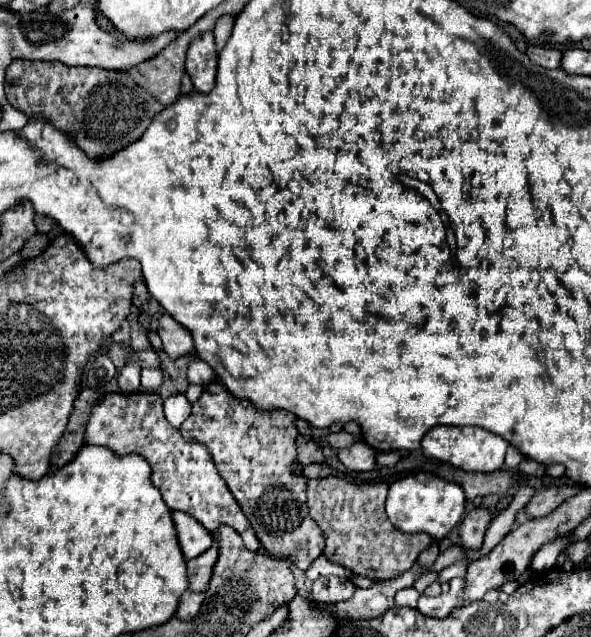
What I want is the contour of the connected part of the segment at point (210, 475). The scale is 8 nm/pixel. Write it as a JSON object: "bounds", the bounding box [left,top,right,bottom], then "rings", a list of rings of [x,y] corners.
{"bounds":[84,392,260,552],"rings":[[[136,392],[130,396],[106,394],[90,412],[84,432],[84,444],[108,446],[108,450],[112,450],[116,456],[142,456],[150,464],[150,480],[160,490],[168,508],[188,512],[210,534],[214,534],[220,526],[230,526],[242,536],[248,550],[258,552],[260,542],[256,540],[252,526],[226,488],[224,480],[220,480],[220,474],[212,458],[208,456],[208,450],[198,442],[188,444],[188,440],[182,438],[182,434],[166,420],[162,400],[156,392]]]}

